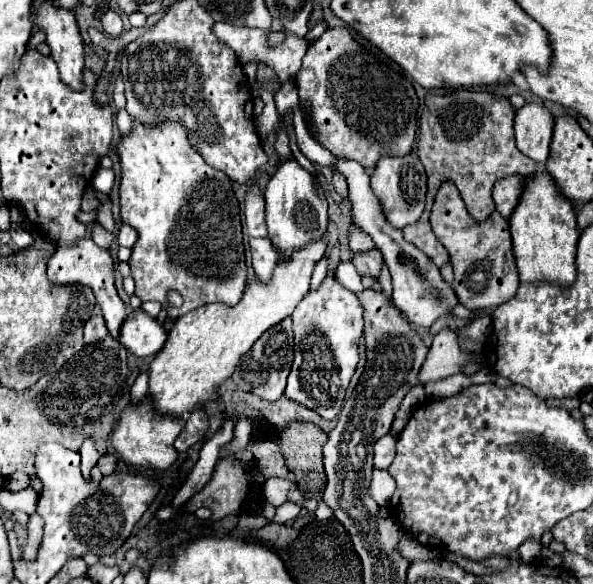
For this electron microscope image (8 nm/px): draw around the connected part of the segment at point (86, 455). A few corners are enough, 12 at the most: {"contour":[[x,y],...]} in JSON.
{"contour":[[85,438],[79,448],[81,470],[89,470],[97,464],[99,452],[93,438]]}

